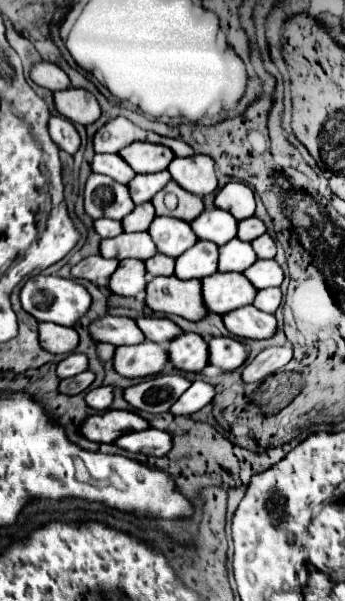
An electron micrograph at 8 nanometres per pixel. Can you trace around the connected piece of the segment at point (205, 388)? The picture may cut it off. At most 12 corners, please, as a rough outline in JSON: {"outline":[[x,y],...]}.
{"outline":[[198,380],[170,412],[190,416],[210,404],[214,386]]}

